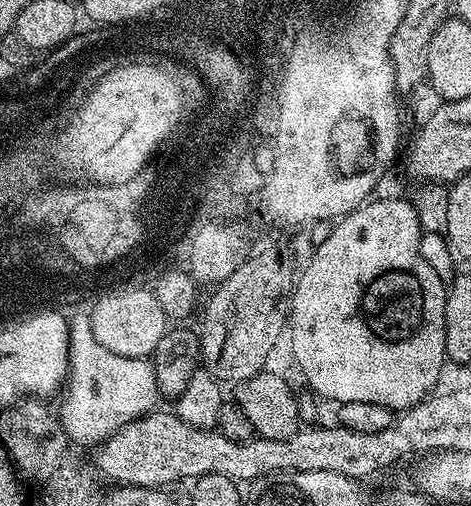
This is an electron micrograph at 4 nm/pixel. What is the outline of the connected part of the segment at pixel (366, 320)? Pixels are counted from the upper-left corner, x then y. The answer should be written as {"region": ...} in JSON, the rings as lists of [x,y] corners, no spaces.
{"region":[[[383,197],[380,201],[376,199],[368,200],[366,203],[354,209],[353,212],[348,213],[346,217],[338,222],[339,225],[319,246],[314,246],[313,252],[308,256],[306,265],[302,266],[301,272],[298,274],[297,280],[293,286],[293,292],[289,298],[289,337],[291,333],[291,353],[295,356],[295,361],[299,364],[299,369],[303,372],[303,377],[308,381],[310,392],[318,395],[320,398],[325,397],[328,402],[339,401],[349,403],[377,403],[381,407],[389,407],[393,411],[402,411],[404,409],[411,409],[421,401],[426,401],[431,389],[439,381],[439,376],[443,373],[443,365],[447,361],[447,352],[445,351],[445,299],[447,298],[448,286],[445,284],[444,278],[437,275],[437,271],[433,271],[433,267],[429,267],[429,263],[425,263],[425,259],[421,256],[421,243],[419,242],[421,230],[418,221],[418,211],[416,206],[411,201],[402,201],[399,197]]]}

